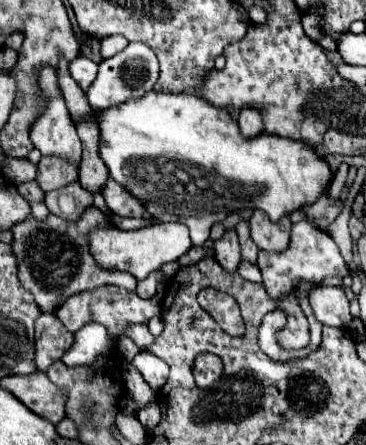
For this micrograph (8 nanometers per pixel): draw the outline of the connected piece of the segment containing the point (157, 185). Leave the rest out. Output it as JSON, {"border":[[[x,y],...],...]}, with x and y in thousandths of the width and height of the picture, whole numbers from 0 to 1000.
{"border":[[[407,207],[385,220],[358,220],[331,238],[309,238],[303,247],[260,252],[260,265],[276,288],[270,342],[298,378],[303,400],[380,445],[423,494],[500,499],[522,521],[527,553],[555,553],[571,535],[577,508],[604,499],[626,476],[708,467],[730,476],[746,499],[757,499],[773,481],[855,458],[910,400],[893,364],[872,355],[850,328],[730,301],[664,315],[637,261],[593,247],[527,211],[445,216],[440,207]]]}

